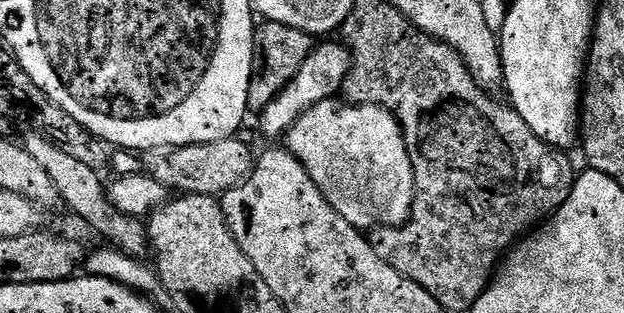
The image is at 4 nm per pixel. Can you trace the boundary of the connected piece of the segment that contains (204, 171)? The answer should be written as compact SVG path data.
M235 136L224 140L212 140L208 144L188 144L187 146L165 146L152 148L141 155L145 173L167 186L172 192L188 194L221 195L236 188L254 170L255 151L250 151L246 142Z

